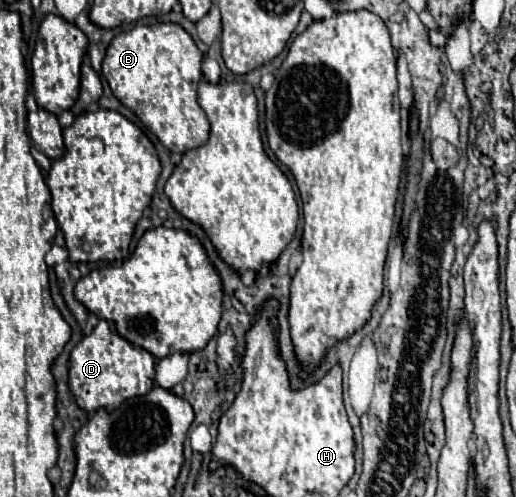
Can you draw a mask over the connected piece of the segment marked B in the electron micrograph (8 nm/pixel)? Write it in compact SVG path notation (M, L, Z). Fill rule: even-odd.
M160 22L160 24L152 24L152 26L134 26L128 32L116 34L104 56L102 74L108 80L112 94L124 106L128 106L140 118L140 122L152 134L156 134L158 140L170 152L184 154L186 150L202 146L208 140L208 132L210 132L210 122L208 122L204 110L196 102L196 90L198 90L198 82L202 78L200 66L202 66L202 52L194 44L192 36L174 22Z

